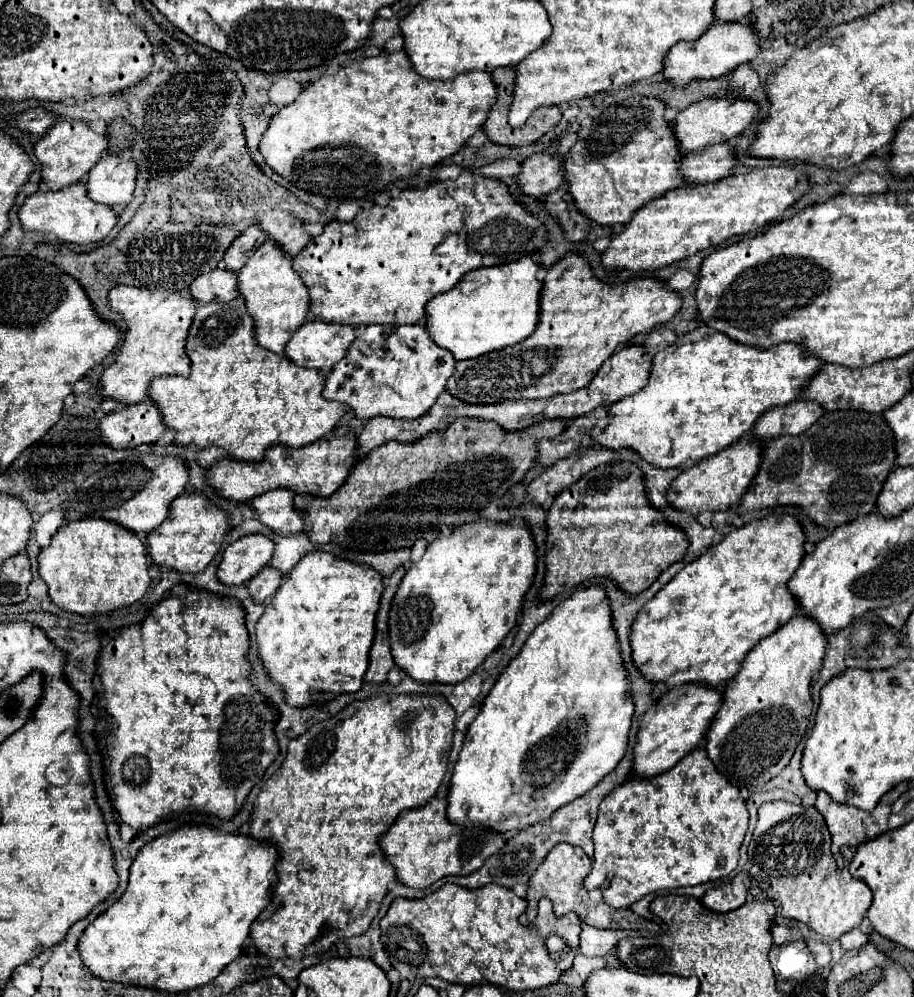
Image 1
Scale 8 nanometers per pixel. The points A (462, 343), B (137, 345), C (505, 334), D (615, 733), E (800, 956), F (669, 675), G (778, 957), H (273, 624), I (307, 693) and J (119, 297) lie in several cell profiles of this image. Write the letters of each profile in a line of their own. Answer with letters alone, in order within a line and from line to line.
A C
B J
D
E G
F
H I

